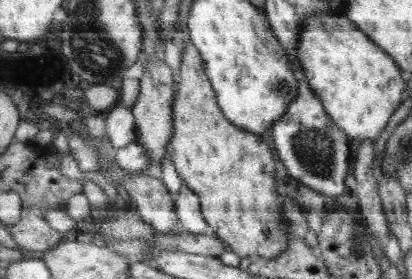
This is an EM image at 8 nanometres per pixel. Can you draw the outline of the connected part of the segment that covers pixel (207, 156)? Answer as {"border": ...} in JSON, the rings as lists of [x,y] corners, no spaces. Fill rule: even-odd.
{"border":[[[191,41],[183,48],[179,74],[179,93],[175,95],[175,134],[171,138],[171,160],[183,184],[187,185],[200,200],[200,209],[205,222],[215,230],[215,235],[223,239],[231,251],[241,259],[275,258],[288,249],[288,232],[284,229],[282,207],[277,208],[275,198],[275,164],[268,144],[263,144],[261,136],[253,131],[235,126],[222,113],[217,95],[211,86],[206,69],[202,65],[201,52]]]}

